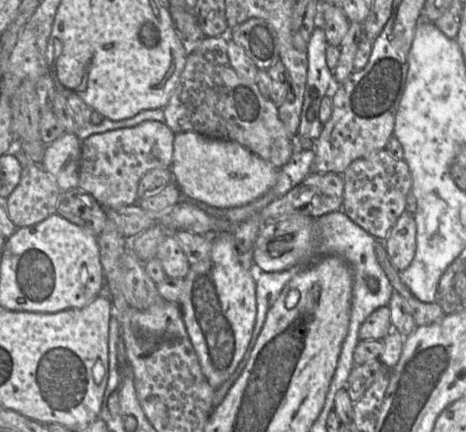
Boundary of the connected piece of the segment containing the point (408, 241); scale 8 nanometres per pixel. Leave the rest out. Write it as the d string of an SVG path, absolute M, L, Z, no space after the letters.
M405 211L384 240L384 247L392 264L403 271L411 264L416 252L416 222L414 215Z

